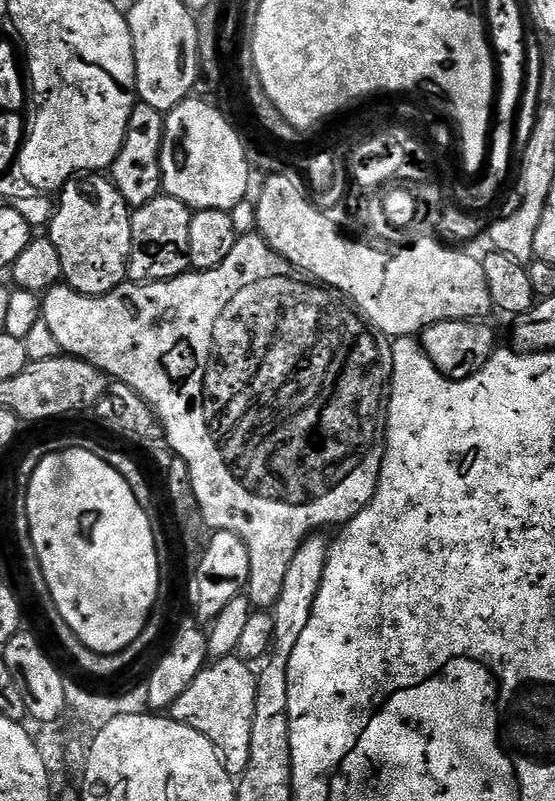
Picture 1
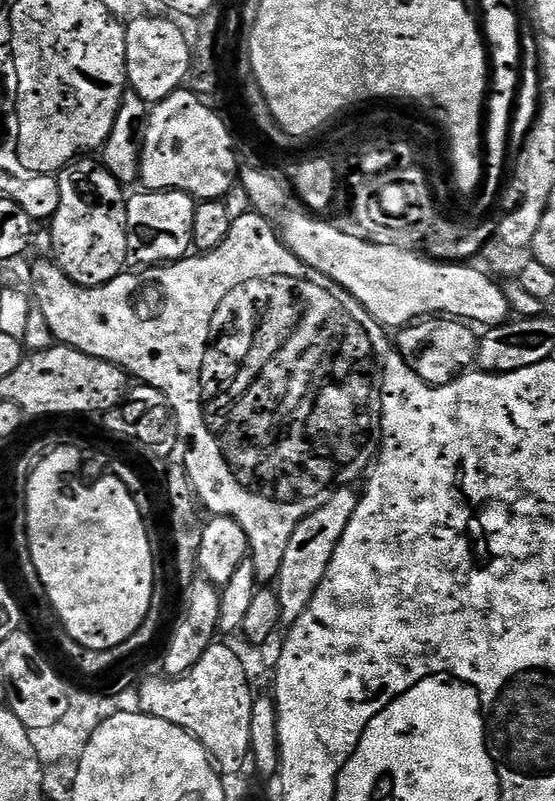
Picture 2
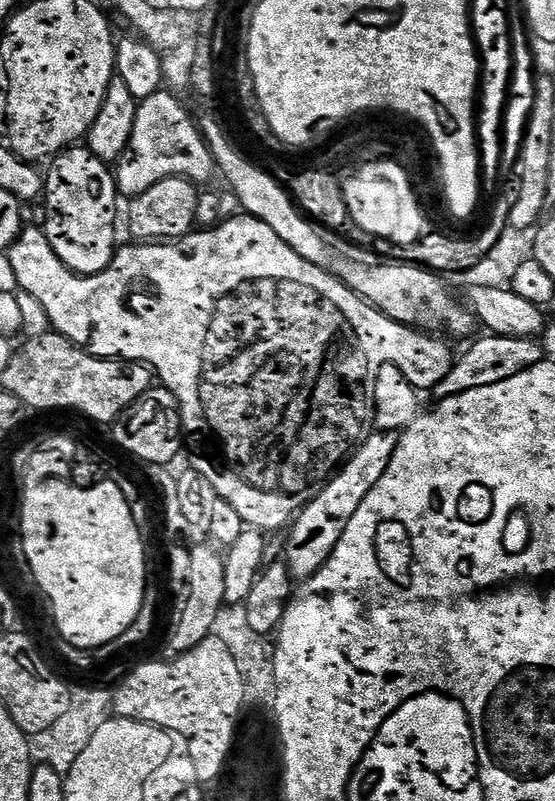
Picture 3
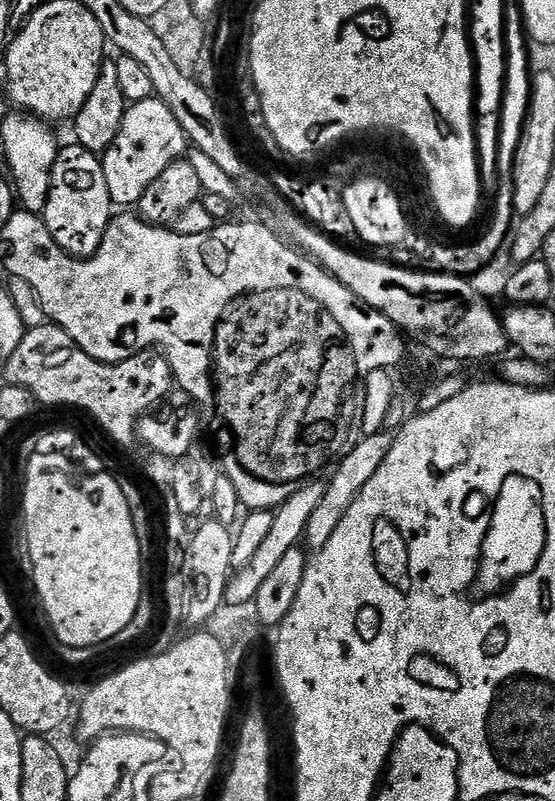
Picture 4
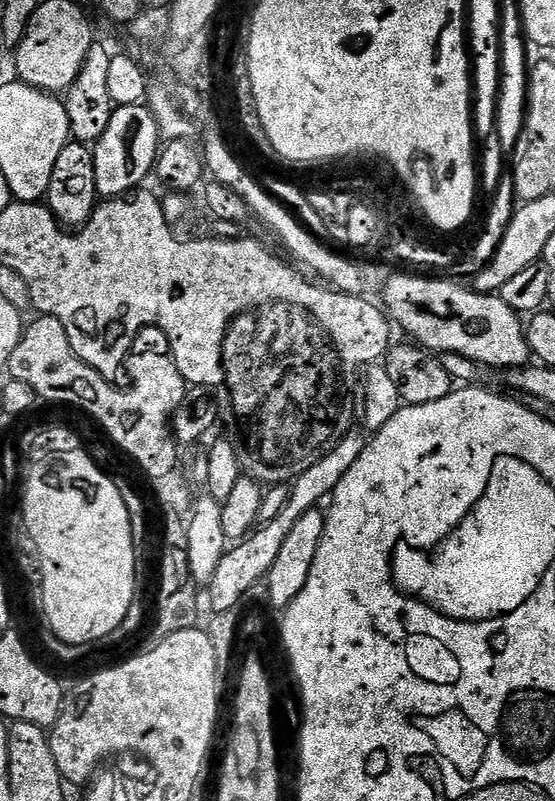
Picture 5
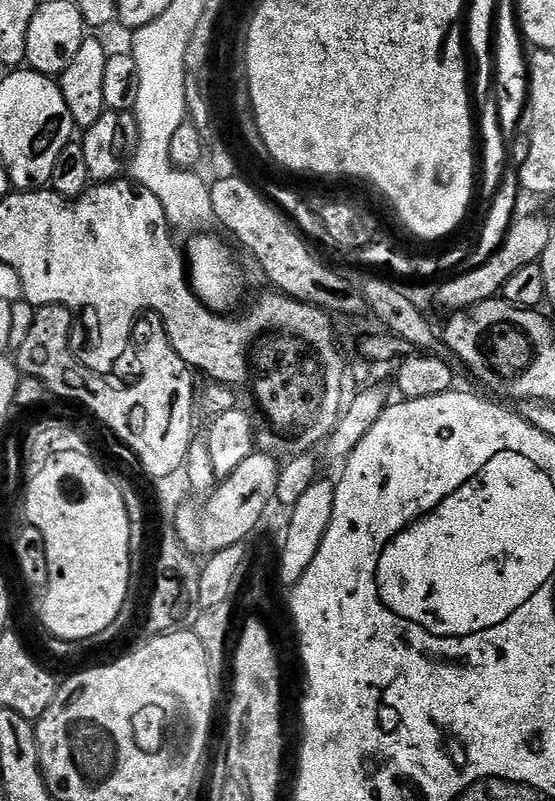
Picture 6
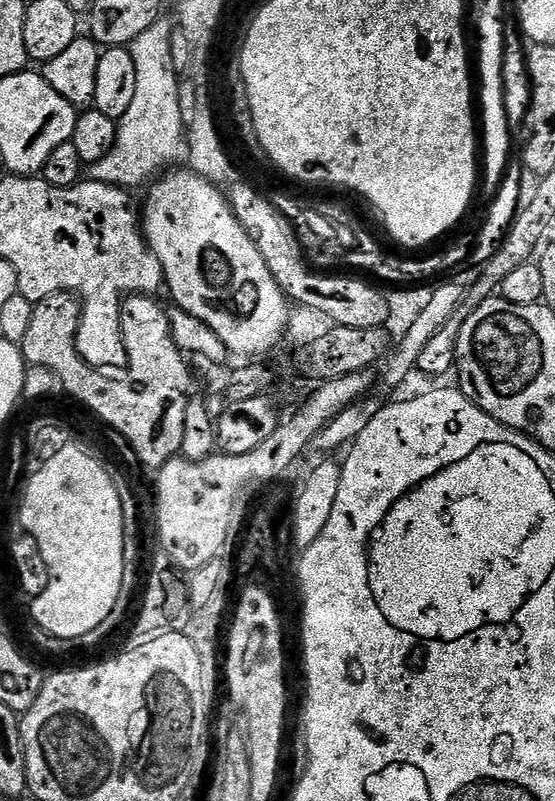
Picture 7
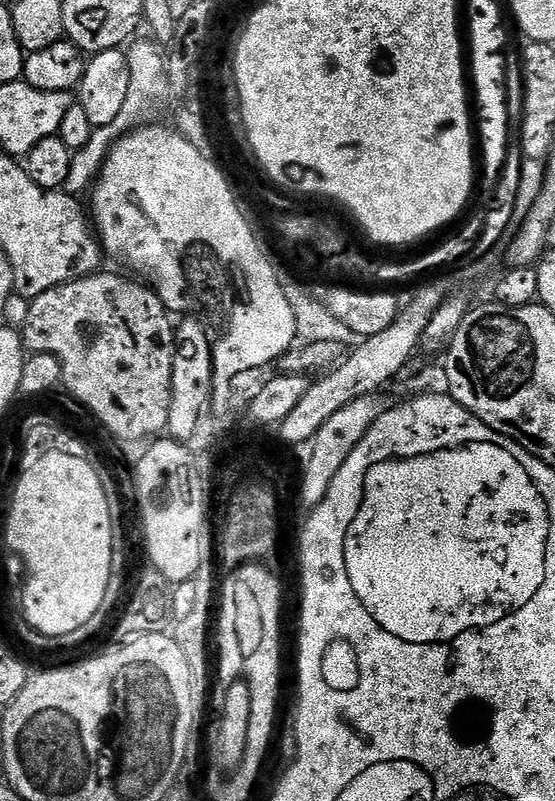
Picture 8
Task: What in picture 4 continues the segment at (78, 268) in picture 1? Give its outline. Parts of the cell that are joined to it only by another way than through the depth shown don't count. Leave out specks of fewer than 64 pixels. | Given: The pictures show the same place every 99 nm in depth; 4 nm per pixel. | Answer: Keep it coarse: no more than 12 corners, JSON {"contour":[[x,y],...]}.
{"contour":[[56,153],[42,219],[54,242],[93,256],[114,215],[101,157]]}

